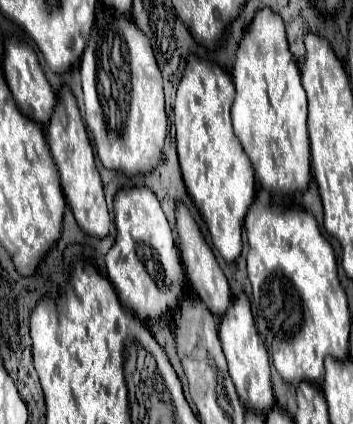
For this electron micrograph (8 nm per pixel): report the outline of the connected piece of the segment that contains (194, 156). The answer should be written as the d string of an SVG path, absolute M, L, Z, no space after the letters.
M190 55L174 101L178 157L186 189L208 225L214 247L228 263L236 261L242 251L242 223L252 205L256 183L250 159L246 159L230 123L232 101L234 83L230 75L220 65Z

